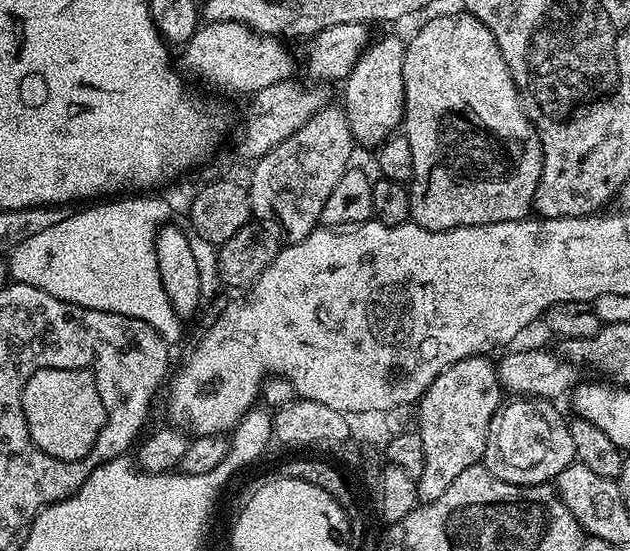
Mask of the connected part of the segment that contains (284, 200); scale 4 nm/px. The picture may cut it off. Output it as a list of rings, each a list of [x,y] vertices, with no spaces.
[[[327,105],[289,139],[256,159],[252,175],[246,179],[251,217],[257,223],[275,228],[285,243],[306,240],[320,226],[322,208],[330,192],[334,192],[338,180],[350,169],[352,146],[354,139],[343,109]]]

